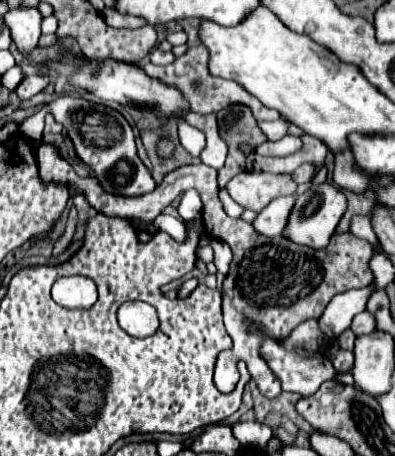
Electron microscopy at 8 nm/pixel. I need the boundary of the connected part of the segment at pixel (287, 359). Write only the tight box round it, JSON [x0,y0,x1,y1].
[261,340,337,396]

